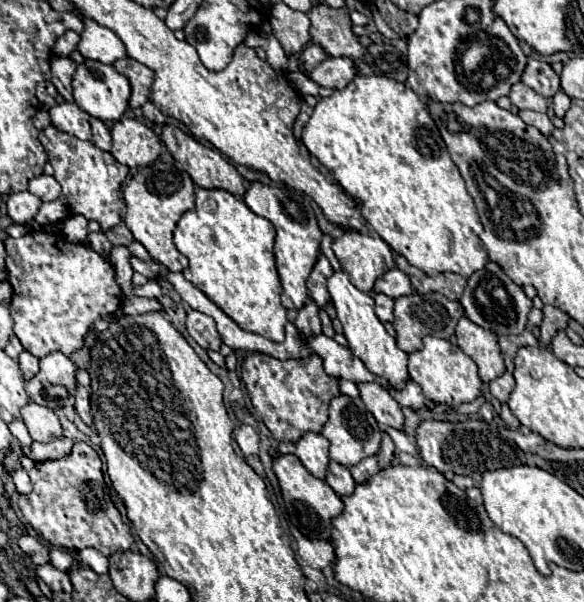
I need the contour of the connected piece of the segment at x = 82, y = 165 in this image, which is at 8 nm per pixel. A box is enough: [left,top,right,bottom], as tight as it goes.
[34,127,130,231]

